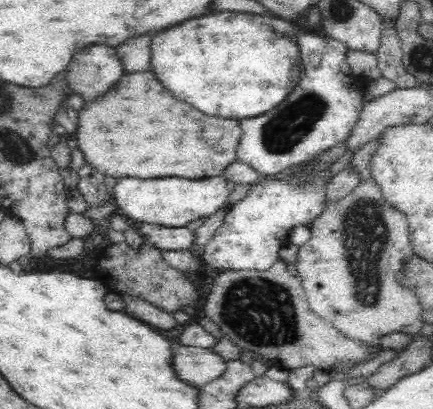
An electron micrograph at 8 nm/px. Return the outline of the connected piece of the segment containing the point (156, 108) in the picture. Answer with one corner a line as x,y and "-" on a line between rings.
151,70
125,73
111,90
107,90
107,94
85,104
85,108
77,110
77,115
76,142
85,162
105,176
116,179
123,176
141,180
181,176
197,180
221,175
228,164
236,161
236,147
242,134
239,122
207,116
193,106
173,98
169,90
161,88
161,82

